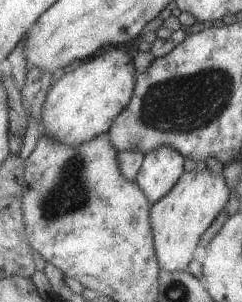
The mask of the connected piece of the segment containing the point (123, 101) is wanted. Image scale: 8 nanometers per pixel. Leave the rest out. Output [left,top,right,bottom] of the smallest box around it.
[40,47,136,147]

